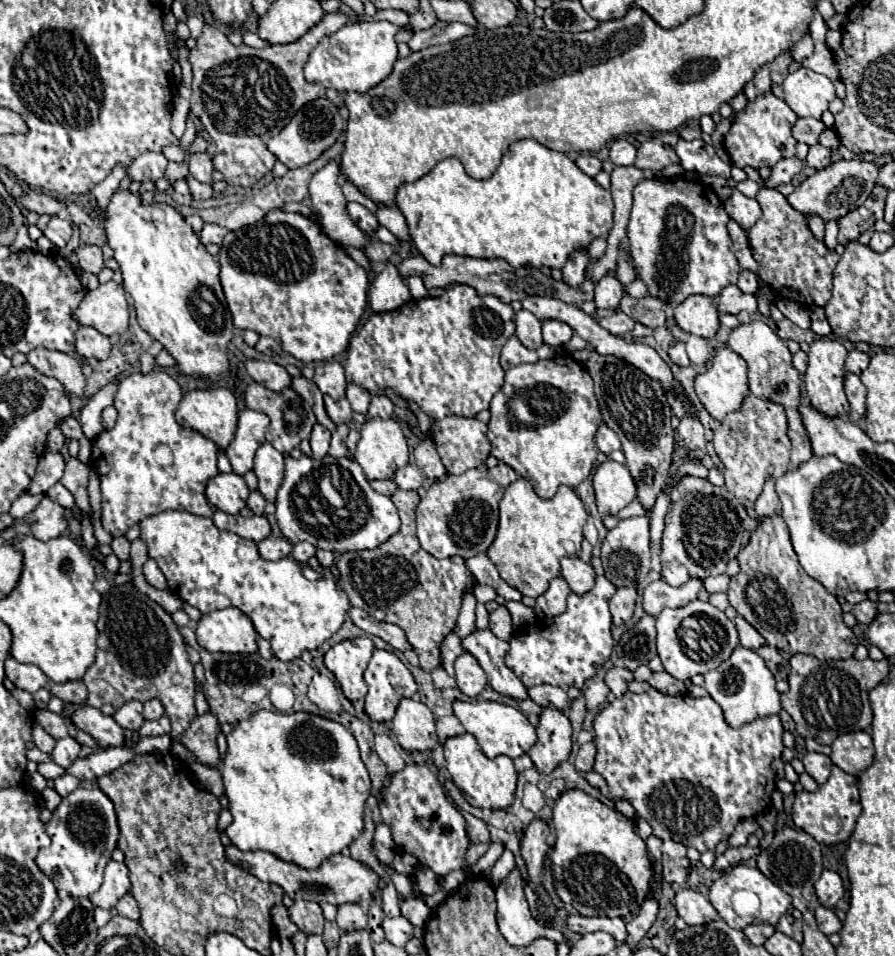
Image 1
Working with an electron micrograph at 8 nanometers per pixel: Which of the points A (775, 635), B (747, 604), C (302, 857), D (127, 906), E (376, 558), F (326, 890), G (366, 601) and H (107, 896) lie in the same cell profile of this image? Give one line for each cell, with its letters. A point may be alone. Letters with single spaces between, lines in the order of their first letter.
A B
C
D
E G
F
H

